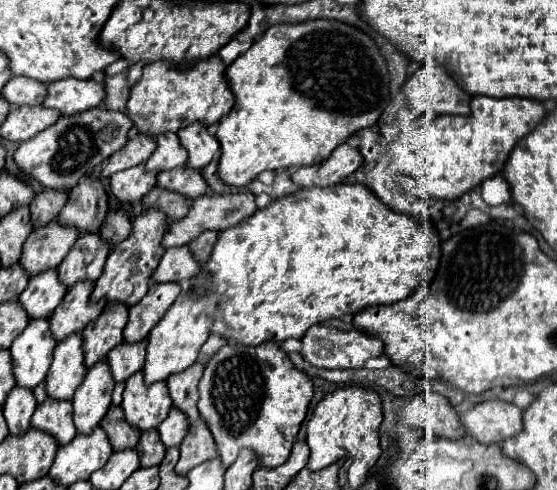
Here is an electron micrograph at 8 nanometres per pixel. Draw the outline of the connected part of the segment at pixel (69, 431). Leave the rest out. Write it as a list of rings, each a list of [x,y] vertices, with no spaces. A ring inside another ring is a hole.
[[[46,398],[36,408],[30,426],[54,436],[58,444],[68,444],[76,436],[76,428],[72,422],[72,402],[62,400],[60,404],[56,404],[56,400]]]

